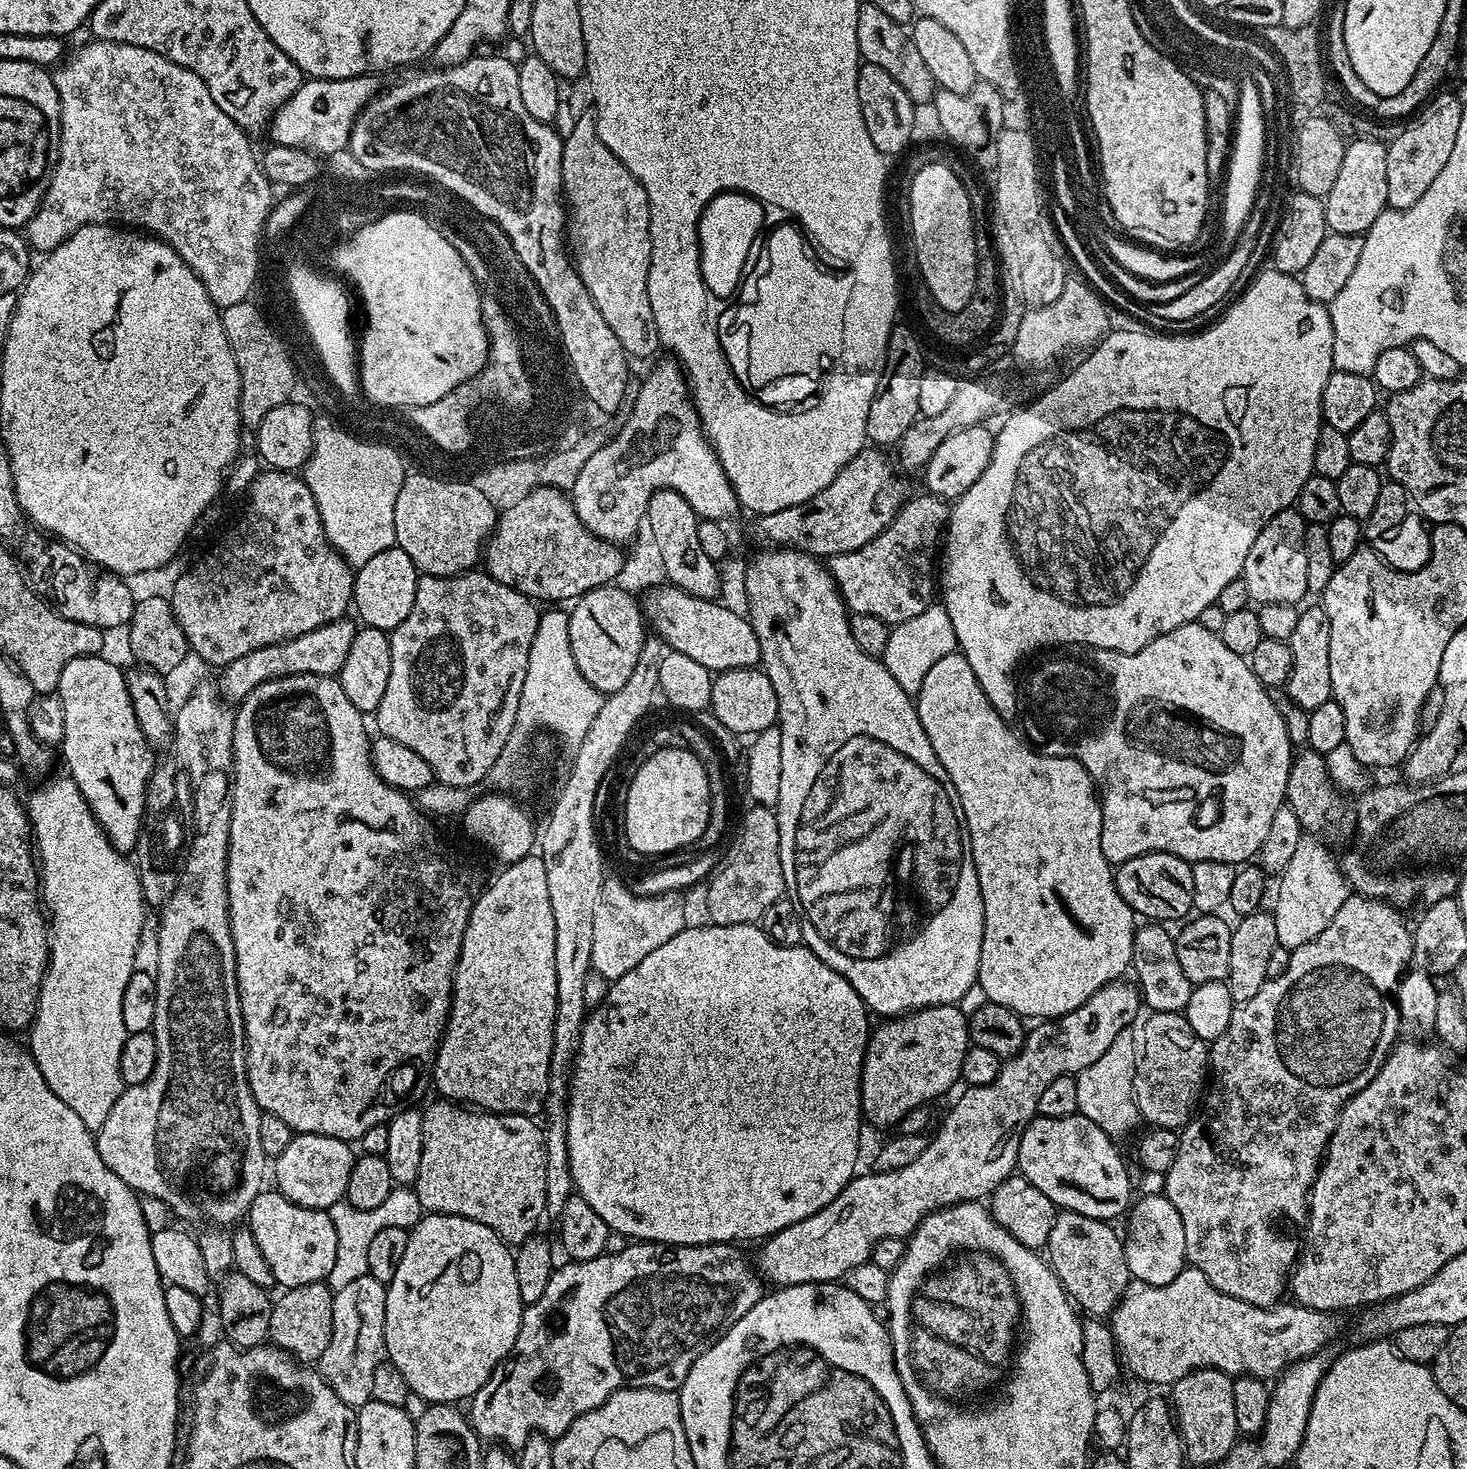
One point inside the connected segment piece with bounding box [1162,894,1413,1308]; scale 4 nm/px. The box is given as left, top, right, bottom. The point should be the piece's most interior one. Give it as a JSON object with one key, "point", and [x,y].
{"point":[1281,1073]}

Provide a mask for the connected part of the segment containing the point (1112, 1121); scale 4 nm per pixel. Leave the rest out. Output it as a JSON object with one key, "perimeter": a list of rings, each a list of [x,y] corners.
{"perimeter":[[[1131,1031],[1120,1032],[1114,1042],[1106,1049],[1102,1058],[1090,1062],[1086,1070],[1075,1073],[1078,1086],[1079,1115],[1090,1118],[1107,1136],[1121,1138],[1136,1123],[1141,1123],[1141,1115],[1136,1108],[1135,1094],[1132,1092],[1132,1080],[1136,1078],[1138,1067],[1138,1040]]]}

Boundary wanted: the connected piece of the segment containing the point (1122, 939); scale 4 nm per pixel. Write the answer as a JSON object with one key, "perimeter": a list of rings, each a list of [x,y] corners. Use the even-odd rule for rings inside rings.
{"perimeter":[[[957,650],[946,654],[934,662],[934,667],[928,671],[922,681],[922,690],[914,697],[916,713],[922,722],[922,730],[926,730],[926,738],[930,738],[930,746],[934,746],[934,754],[938,754],[938,762],[950,774],[950,782],[954,782],[954,790],[958,790],[958,798],[962,802],[962,814],[966,818],[966,830],[970,838],[970,850],[974,858],[974,870],[978,874],[978,886],[982,890],[982,906],[984,907],[984,929],[982,930],[982,954],[978,962],[978,983],[989,1001],[998,1006],[1008,1007],[1021,1018],[1037,1016],[1037,1021],[1054,1020],[1082,1006],[1082,1002],[1094,995],[1102,986],[1112,980],[1121,979],[1132,966],[1132,951],[1134,950],[1134,934],[1138,927],[1138,917],[1130,905],[1118,894],[1116,873],[1113,865],[1108,863],[1106,854],[1102,854],[1102,810],[1096,783],[1092,775],[1085,770],[1082,762],[1075,755],[1043,756],[1035,752],[1028,744],[1023,744],[1012,733],[1012,728],[1005,717],[990,706],[990,698],[978,686],[978,678],[974,678],[974,670],[970,670],[970,662],[966,662],[964,653]]]}

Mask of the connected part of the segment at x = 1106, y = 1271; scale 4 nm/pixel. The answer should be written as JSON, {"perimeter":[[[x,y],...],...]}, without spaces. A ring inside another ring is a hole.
{"perimeter":[[[1063,1210],[1057,1211],[1054,1226],[1050,1230],[1050,1238],[1046,1245],[1046,1259],[1062,1282],[1064,1289],[1075,1307],[1081,1313],[1092,1318],[1108,1318],[1118,1306],[1130,1283],[1130,1275],[1124,1253],[1124,1240],[1121,1233],[1112,1229],[1113,1225],[1106,1220],[1086,1218],[1086,1214],[1074,1214]]]}

